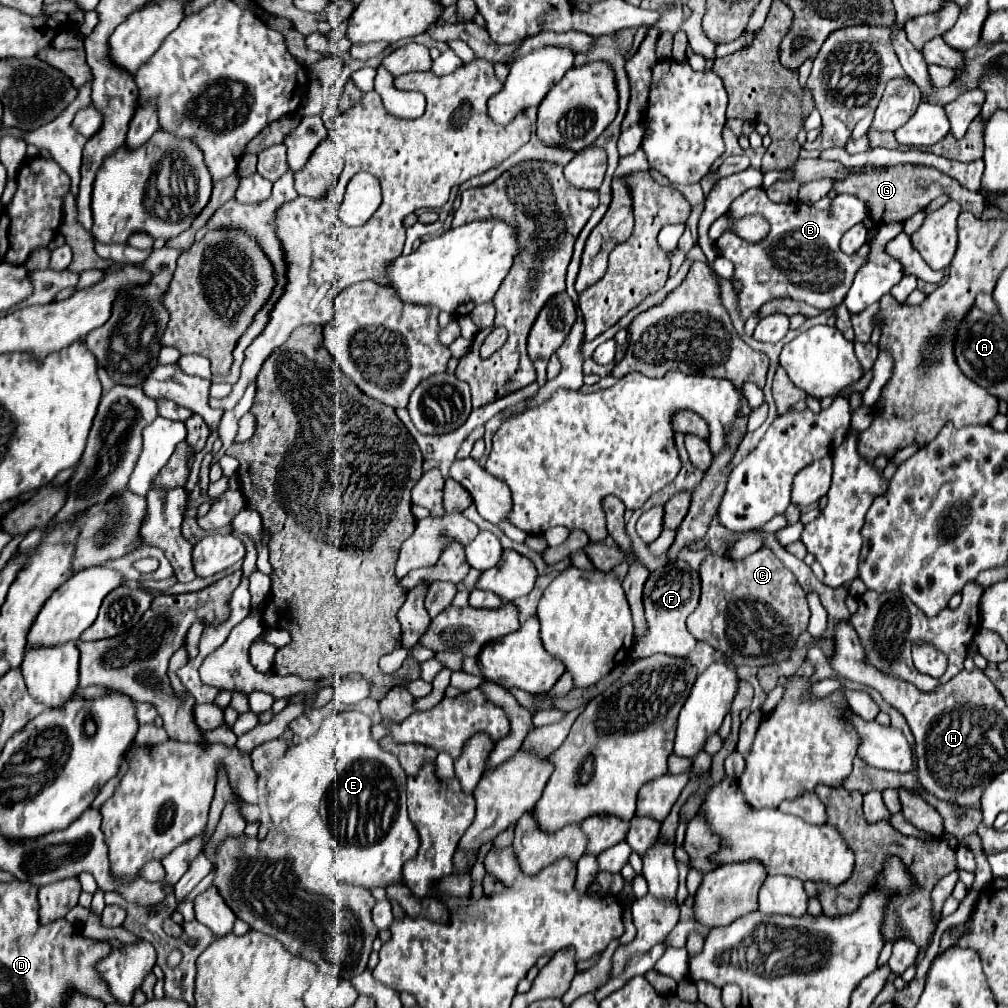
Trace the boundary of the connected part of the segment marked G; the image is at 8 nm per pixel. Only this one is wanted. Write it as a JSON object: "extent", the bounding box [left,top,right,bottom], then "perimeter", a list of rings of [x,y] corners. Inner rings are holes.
{"extent":[834,164,984,226],"perimeter":[[[866,164],[862,172],[850,172],[846,174],[846,178],[836,180],[834,190],[838,194],[846,192],[858,196],[866,204],[868,216],[876,226],[890,222],[904,222],[910,216],[914,216],[918,210],[924,210],[938,196],[950,196],[958,200],[962,210],[972,212],[978,218],[984,212],[984,198],[980,192],[970,192],[964,186],[960,186],[954,178],[934,168],[918,166],[918,164],[898,164],[898,166],[882,166],[882,168],[874,168],[872,164]]]}

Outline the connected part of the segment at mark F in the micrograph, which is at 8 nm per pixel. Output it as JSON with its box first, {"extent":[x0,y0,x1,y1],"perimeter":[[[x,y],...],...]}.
{"extent":[630,560,700,660],"perimeter":[[[676,560],[672,564],[654,570],[644,584],[644,608],[648,620],[648,634],[634,644],[630,656],[638,660],[662,652],[662,654],[686,658],[698,644],[698,640],[694,640],[694,636],[686,628],[686,618],[690,616],[690,612],[694,612],[698,600],[700,600],[700,576],[686,562]]]}

